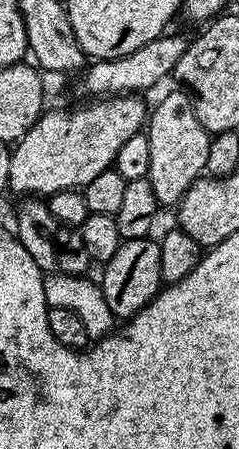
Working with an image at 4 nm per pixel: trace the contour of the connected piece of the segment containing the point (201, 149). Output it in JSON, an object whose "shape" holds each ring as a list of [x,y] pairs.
{"shape":[[[186,92],[167,93],[149,113],[145,132],[149,139],[149,171],[147,180],[157,195],[160,206],[178,206],[179,200],[189,191],[198,177],[204,176],[209,159],[209,143],[212,134],[201,125],[194,114],[194,103]]]}

